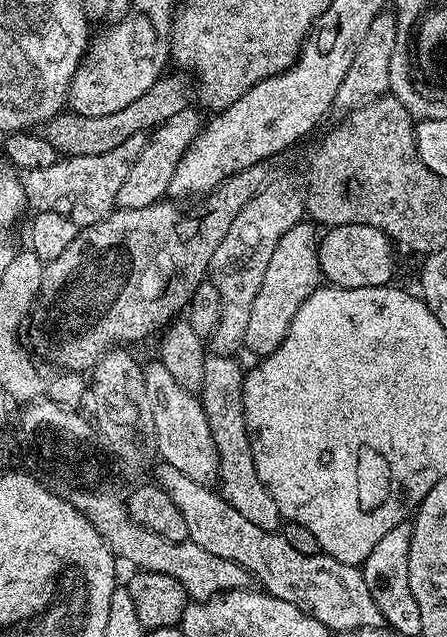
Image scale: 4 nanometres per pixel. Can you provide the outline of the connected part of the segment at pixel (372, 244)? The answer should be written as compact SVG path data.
M346 224L331 227L325 234L328 235L325 238L323 235L316 247L320 273L325 283L349 290L386 286L393 281L392 269L396 266L392 259L394 243L378 228L370 228L366 224Z

